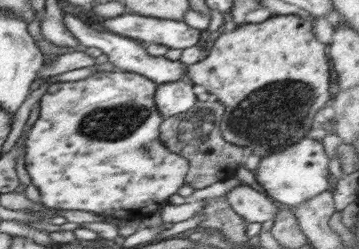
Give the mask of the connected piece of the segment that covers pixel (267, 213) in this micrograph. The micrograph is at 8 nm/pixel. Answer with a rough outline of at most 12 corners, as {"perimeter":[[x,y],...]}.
{"perimeter":[[247,184],[226,195],[248,224],[275,220],[278,204]]}

